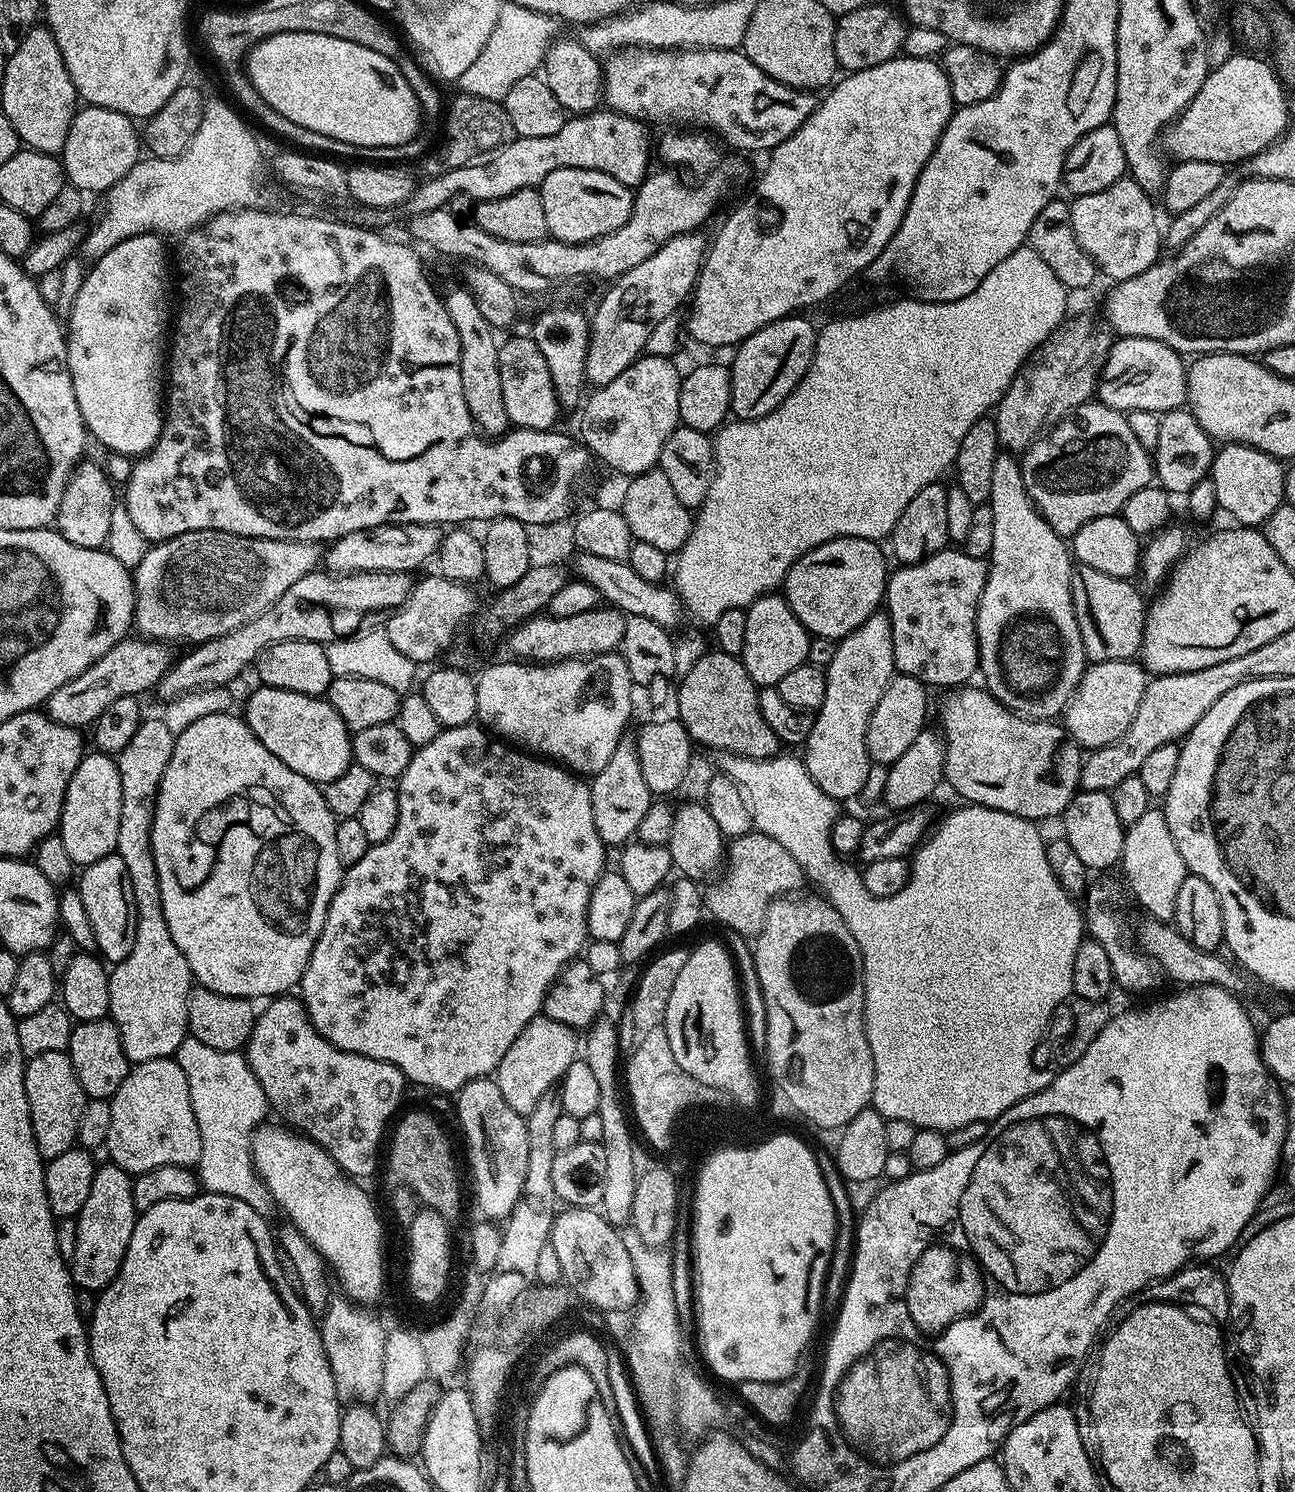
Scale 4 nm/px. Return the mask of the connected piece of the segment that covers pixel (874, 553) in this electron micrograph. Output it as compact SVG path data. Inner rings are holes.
M839 536L802 554L788 572L782 595L790 610L812 636L839 641L849 636L881 607L886 596L890 567L875 540Z

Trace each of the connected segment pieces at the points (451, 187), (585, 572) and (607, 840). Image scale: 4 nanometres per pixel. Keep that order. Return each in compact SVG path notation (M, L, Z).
M611 110L572 116L565 119L558 134L546 134L546 138L516 136L510 143L494 149L475 164L451 169L440 176L421 179L408 201L402 205L403 211L408 211L407 215L414 217L445 207L448 200L455 196L469 196L474 202L479 202L502 198L523 188L539 189L546 174L554 174L554 170L563 168L598 170L635 190L650 172L648 132L644 128L647 127L634 117L623 116L621 112Z
M577 551L573 558L571 567L576 567L575 575L585 580L590 586L594 586L605 601L612 603L613 609L619 610L625 617L641 616L650 618L650 622L658 622L658 626L669 630L675 629L675 624L682 617L682 605L680 597L676 595L667 583L646 582L639 574L623 560L611 560L610 558L598 558L594 554L586 554Z
M632 738L621 739L619 746L610 754L610 762L602 766L597 776L591 777L592 809L594 826L606 846L623 846L633 839L638 830L638 822L646 815L646 810L654 803L652 791L642 778L640 756L636 753L636 742Z

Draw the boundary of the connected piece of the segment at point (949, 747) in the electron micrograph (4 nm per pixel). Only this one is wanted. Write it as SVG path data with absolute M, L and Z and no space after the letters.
M957 686L951 689L945 695L948 697L940 704L940 726L938 725L938 728L942 733L944 742L945 766L943 779L946 781L947 786L949 784L964 799L961 801L967 802L972 806L1002 810L1003 812L1009 812L1033 822L1048 820L1051 816L1059 817L1066 810L1066 806L1070 806L1070 802L1076 797L1076 793L1080 788L1080 766L1082 763L1082 749L1080 745L1069 734L1068 729L1064 727L1063 723L1051 720L1030 720L1026 716L1020 716L1016 712L1011 712L1007 706L995 700L983 687L972 687Z

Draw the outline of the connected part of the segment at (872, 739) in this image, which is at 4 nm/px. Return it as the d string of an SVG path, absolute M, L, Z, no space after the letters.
M893 675L882 698L878 698L878 706L874 706L874 714L870 714L870 726L866 730L866 750L873 762L892 765L913 745L929 723L928 692L929 689L918 678Z

